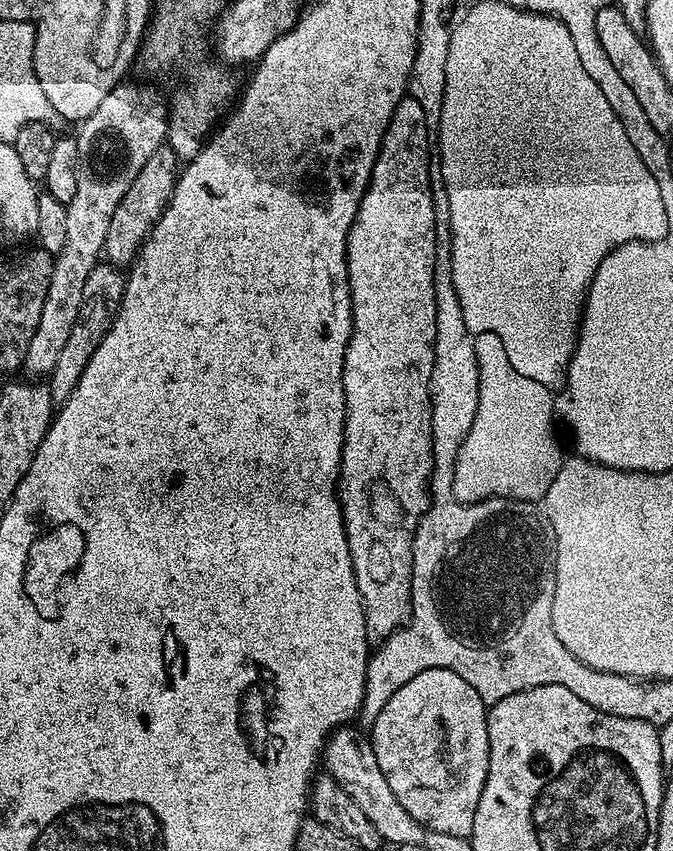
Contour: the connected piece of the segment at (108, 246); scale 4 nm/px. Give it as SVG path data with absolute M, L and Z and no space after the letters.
M161 146L158 150L154 150L154 154L150 154L146 166L138 170L138 178L134 178L130 190L126 190L126 195L123 196L122 202L118 202L118 207L114 209L114 214L110 218L102 253L107 263L128 266L135 260L140 247L144 245L145 238L164 212L165 204L172 197L172 187L176 185L177 175L178 161L172 148Z

